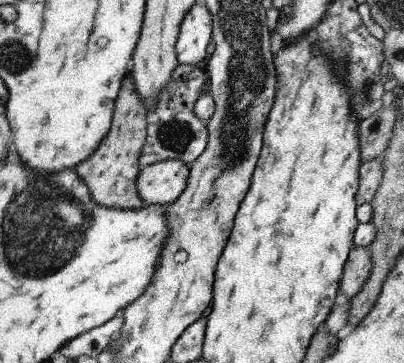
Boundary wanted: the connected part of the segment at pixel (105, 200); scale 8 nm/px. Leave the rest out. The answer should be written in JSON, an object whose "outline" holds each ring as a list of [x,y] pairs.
{"outline":[[[126,73],[113,103],[108,133],[98,143],[96,151],[92,151],[92,155],[88,155],[84,161],[73,167],[82,183],[88,187],[88,193],[96,205],[114,209],[140,209],[144,205],[136,193],[134,181],[140,169],[138,157],[146,137],[146,109],[147,102],[138,97],[130,73]]]}

